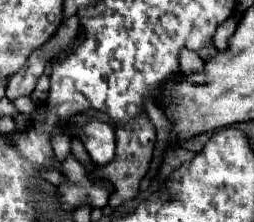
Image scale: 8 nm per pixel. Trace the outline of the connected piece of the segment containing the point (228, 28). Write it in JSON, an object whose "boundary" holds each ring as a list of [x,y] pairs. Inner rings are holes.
{"boundary":[[[229,17],[227,21],[223,21],[223,25],[219,25],[219,29],[215,31],[215,47],[219,51],[225,51],[227,49],[227,39],[235,33],[237,29],[237,17]]]}

